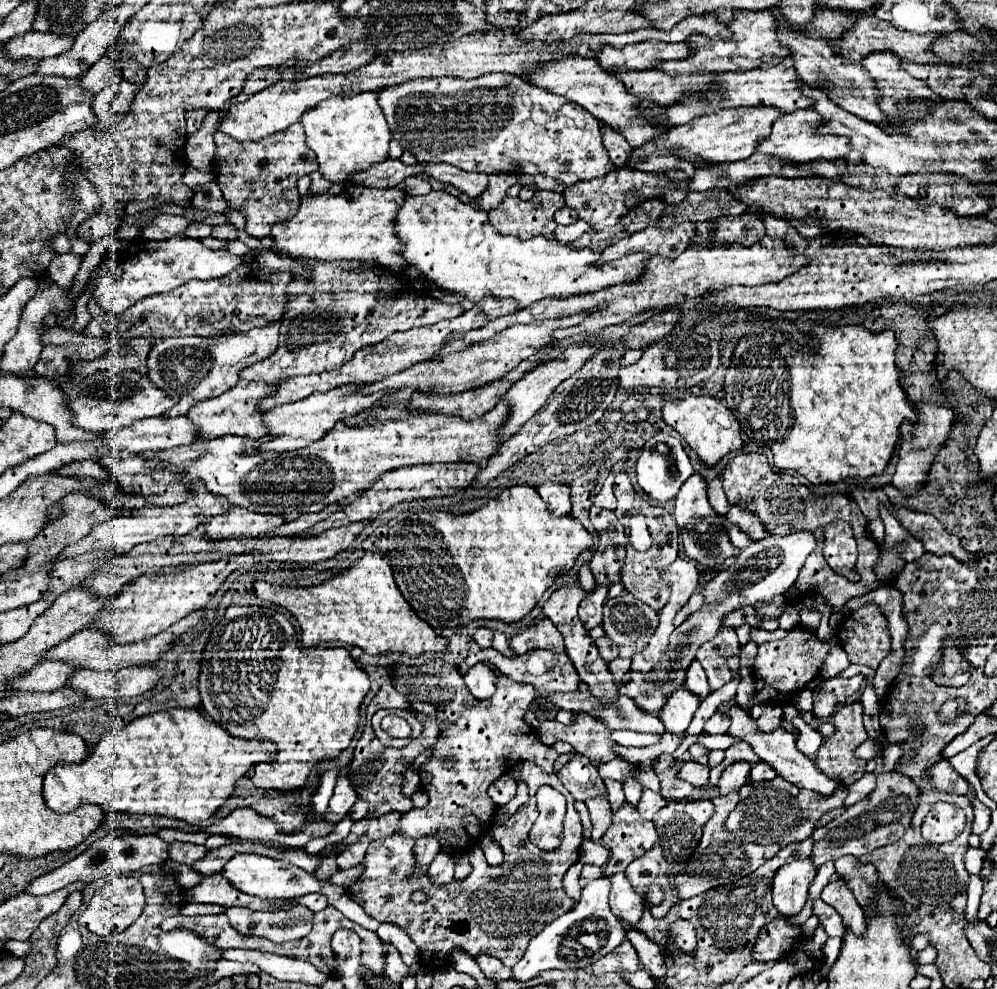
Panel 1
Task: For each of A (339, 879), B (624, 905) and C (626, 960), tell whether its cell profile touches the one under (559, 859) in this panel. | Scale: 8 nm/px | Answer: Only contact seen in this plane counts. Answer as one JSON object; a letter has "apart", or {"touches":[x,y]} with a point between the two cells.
{"A":{"touches":[358,878]},"B":"apart","C":"apart"}

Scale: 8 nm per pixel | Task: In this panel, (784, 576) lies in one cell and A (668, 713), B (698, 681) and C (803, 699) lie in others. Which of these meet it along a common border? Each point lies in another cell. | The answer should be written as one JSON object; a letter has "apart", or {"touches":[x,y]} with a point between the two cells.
{"A":{"touches":[668,698]},"B":{"touches":[686,670]},"C":"apart"}

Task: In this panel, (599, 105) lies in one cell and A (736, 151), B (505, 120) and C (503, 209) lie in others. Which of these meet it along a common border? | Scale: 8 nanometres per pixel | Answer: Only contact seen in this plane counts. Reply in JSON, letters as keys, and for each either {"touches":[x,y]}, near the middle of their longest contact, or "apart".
{"A":{"touches":[652,140]},"B":{"touches":[564,97]},"C":"apart"}

